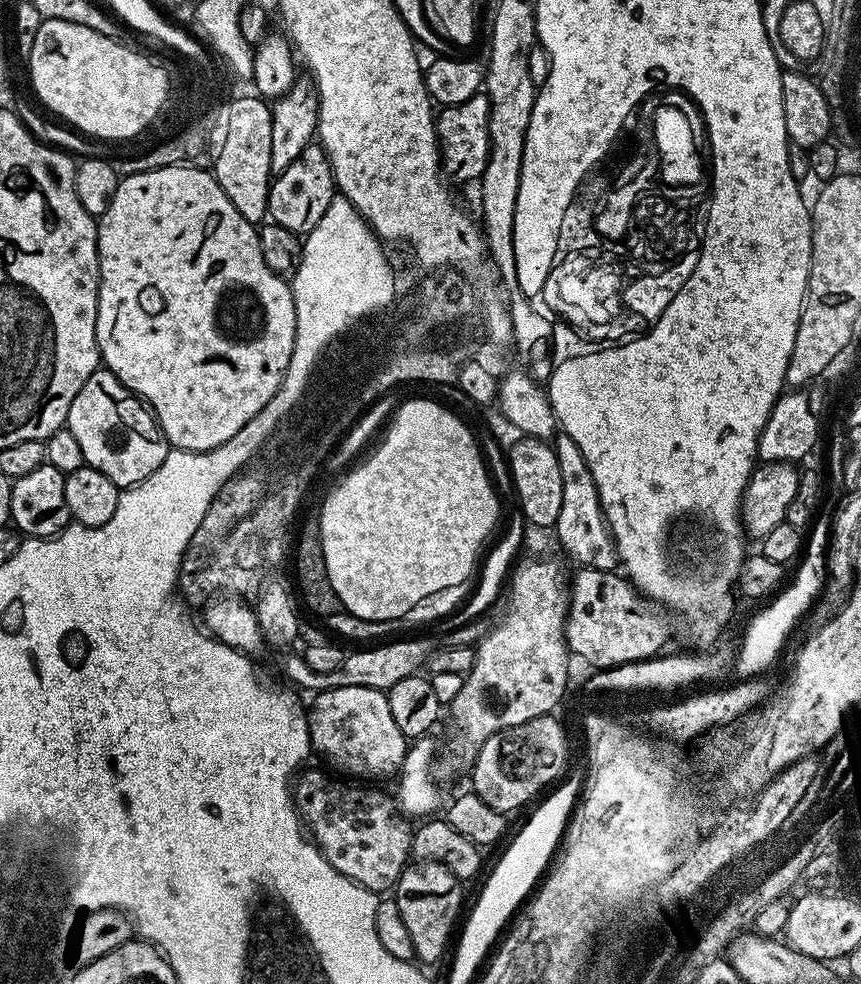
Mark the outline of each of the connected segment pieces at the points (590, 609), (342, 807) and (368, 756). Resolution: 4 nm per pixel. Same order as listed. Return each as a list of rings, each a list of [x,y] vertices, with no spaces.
[[[581,567],[575,571],[576,577],[573,575],[570,580],[568,618],[564,622],[569,653],[573,657],[581,656],[596,670],[651,661],[655,652],[671,638],[673,617],[644,593],[637,592],[619,571]]]
[[[310,768],[295,777],[294,799],[312,843],[334,870],[366,890],[384,894],[387,888],[388,891],[395,889],[412,855],[414,828],[409,817],[400,811],[395,799],[380,788],[363,788],[360,782],[347,784]]]
[[[346,686],[338,688],[328,688],[319,691],[315,696],[317,696],[312,704],[312,708],[309,707],[308,710],[308,733],[311,735],[311,742],[313,746],[313,751],[315,753],[322,753],[326,757],[330,758],[331,762],[344,769],[348,770],[352,774],[356,774],[358,778],[364,778],[360,776],[370,776],[372,778],[382,778],[384,776],[392,777],[399,773],[401,766],[404,764],[405,754],[408,749],[408,738],[404,736],[399,730],[398,726],[395,725],[394,718],[391,717],[390,706],[387,693],[383,689],[372,688],[372,687],[362,687],[362,686]]]

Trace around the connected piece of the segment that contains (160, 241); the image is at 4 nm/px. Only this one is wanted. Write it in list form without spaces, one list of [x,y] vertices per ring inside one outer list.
[[[200,166],[180,167],[159,167],[123,177],[118,190],[114,190],[110,210],[98,218],[96,245],[100,259],[100,293],[96,311],[96,341],[103,367],[113,372],[135,396],[144,401],[164,431],[169,445],[191,452],[205,452],[220,448],[227,440],[234,438],[234,434],[238,434],[238,430],[242,430],[242,426],[246,426],[246,422],[250,422],[250,418],[254,418],[254,414],[258,414],[258,410],[274,398],[286,374],[286,366],[290,366],[290,354],[294,350],[296,307],[291,283],[266,266],[257,229],[249,220],[242,218],[242,214],[238,214],[234,202],[226,198],[215,175],[211,171],[203,172]]]

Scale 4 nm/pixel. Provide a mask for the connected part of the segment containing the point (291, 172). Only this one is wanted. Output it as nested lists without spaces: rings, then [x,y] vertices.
[[[312,142],[283,173],[271,181],[268,189],[268,216],[273,224],[286,226],[297,234],[307,234],[314,230],[314,226],[318,226],[318,218],[326,214],[326,206],[330,206],[337,192],[332,164],[319,143]]]

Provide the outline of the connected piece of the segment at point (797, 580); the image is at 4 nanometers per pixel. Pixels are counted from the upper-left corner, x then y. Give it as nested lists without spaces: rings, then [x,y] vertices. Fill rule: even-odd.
[[[827,523],[826,525],[815,524],[811,525],[812,533],[809,536],[807,533],[802,559],[795,565],[795,567],[797,566],[796,573],[793,576],[791,573],[790,579],[784,587],[763,605],[765,608],[753,618],[752,625],[745,630],[744,637],[740,640],[740,657],[736,660],[737,677],[765,675],[769,671],[767,668],[779,658],[780,651],[783,650],[784,643],[787,642],[788,635],[792,632],[792,627],[807,614],[812,599],[816,595],[817,597],[821,595],[822,577],[826,572],[826,545],[830,540],[830,528]]]

